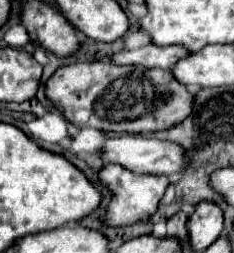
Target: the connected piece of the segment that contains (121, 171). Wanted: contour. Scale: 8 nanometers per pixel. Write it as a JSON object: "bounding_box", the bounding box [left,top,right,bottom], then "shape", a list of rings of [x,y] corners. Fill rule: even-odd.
{"bounding_box":[99,163,169,225],"shape":[[[109,163],[99,171],[99,177],[107,183],[107,187],[113,191],[113,201],[107,207],[107,225],[133,225],[141,221],[143,217],[151,217],[165,195],[165,189],[169,187],[169,177],[165,175],[137,175],[117,163]]]}

